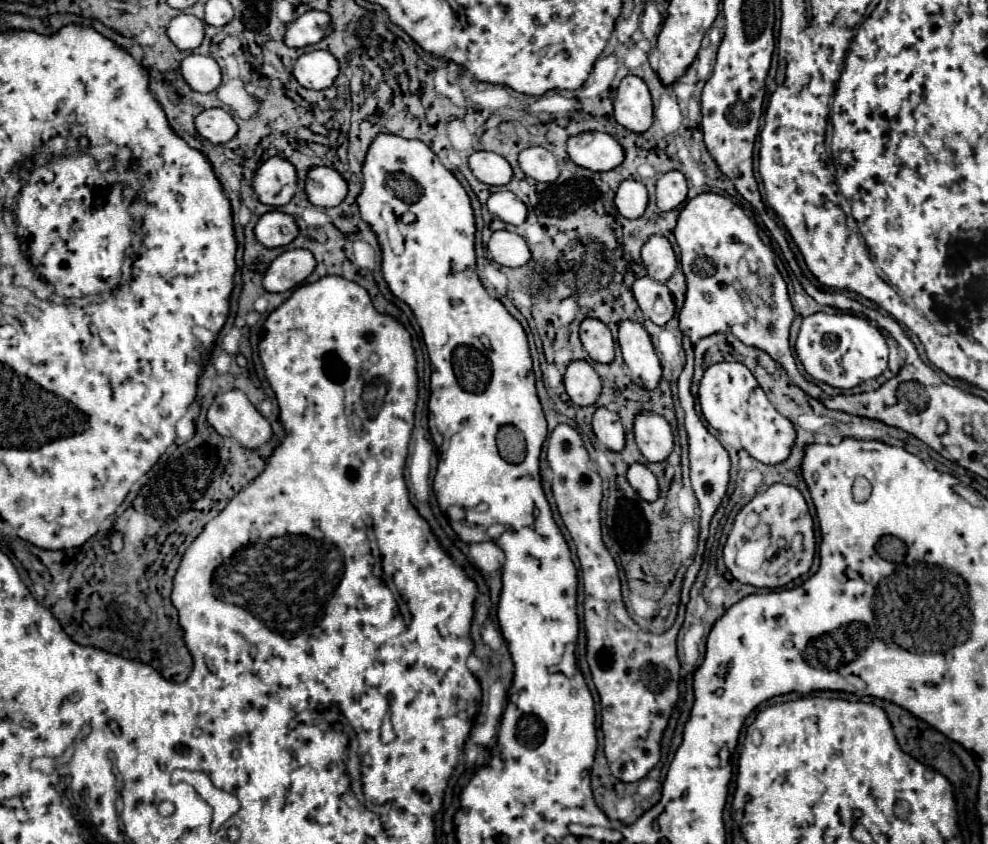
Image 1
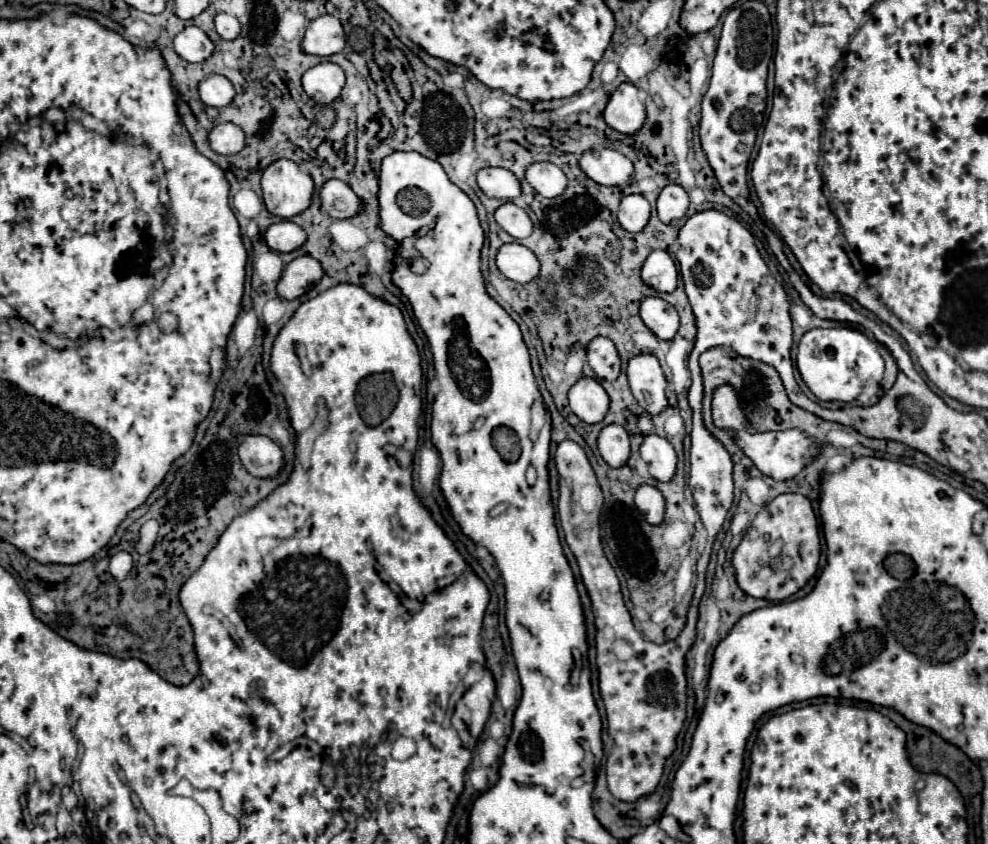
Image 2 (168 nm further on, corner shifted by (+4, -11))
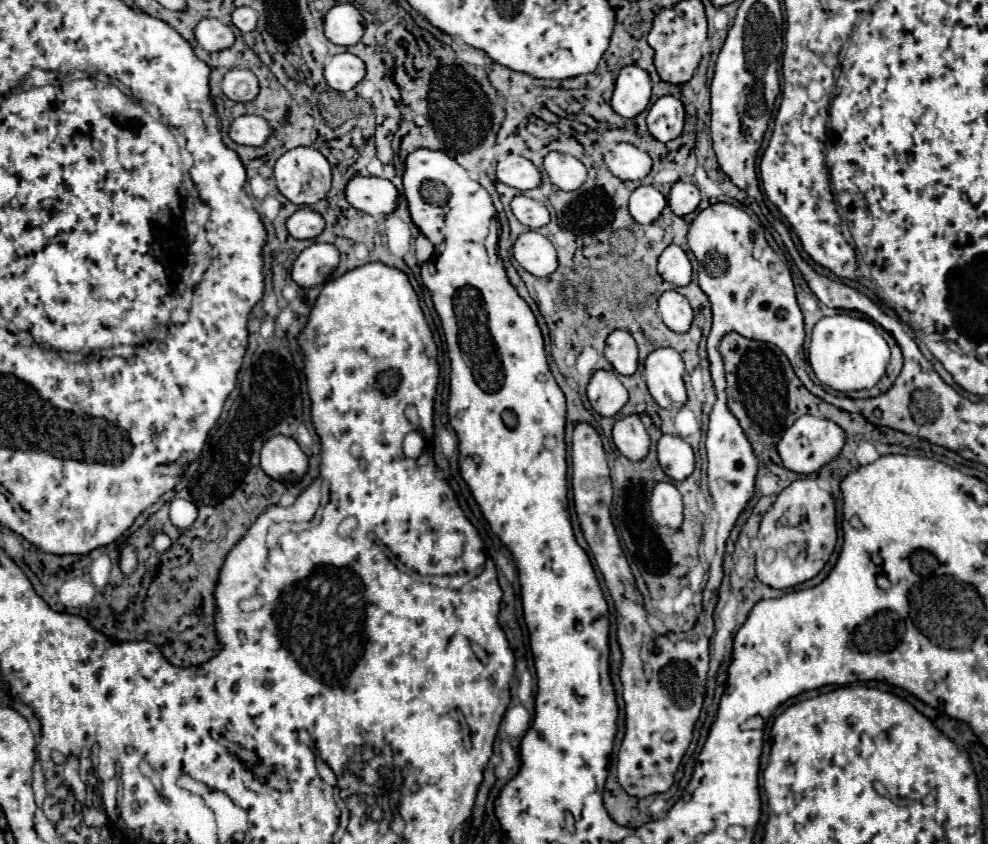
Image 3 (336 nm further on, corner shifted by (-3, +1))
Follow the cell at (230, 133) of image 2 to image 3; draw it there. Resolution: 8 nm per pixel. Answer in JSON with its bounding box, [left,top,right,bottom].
[230,116,272,146]

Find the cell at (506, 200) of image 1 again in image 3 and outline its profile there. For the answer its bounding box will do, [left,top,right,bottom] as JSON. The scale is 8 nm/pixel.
[512,194,550,230]

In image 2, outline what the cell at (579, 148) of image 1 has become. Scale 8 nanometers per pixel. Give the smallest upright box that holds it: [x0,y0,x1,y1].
[579,148,633,186]

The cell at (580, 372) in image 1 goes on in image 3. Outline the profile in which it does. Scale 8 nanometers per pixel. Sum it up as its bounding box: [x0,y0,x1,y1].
[588,370,628,416]

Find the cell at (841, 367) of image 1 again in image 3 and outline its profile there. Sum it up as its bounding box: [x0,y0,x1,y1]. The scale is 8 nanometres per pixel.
[808,314,890,392]

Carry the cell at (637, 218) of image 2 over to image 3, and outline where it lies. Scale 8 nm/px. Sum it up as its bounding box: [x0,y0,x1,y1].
[630,186,666,224]

